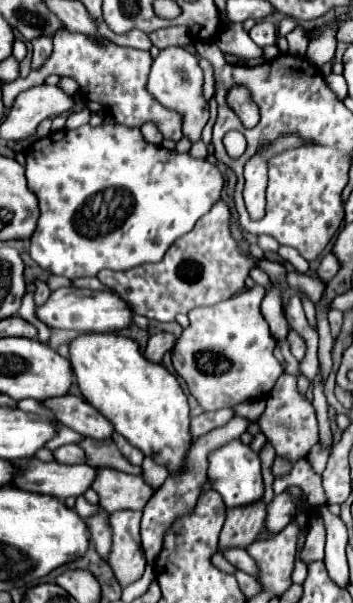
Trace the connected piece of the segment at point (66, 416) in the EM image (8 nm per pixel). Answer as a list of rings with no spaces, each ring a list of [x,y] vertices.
[[[57,396],[43,402],[61,424],[73,428],[81,436],[95,438],[95,440],[107,440],[115,432],[111,422],[99,414],[89,402],[85,402],[81,396]]]

